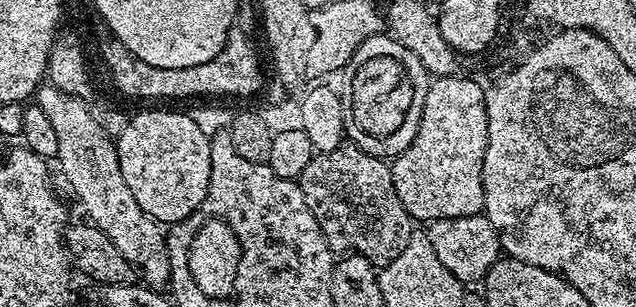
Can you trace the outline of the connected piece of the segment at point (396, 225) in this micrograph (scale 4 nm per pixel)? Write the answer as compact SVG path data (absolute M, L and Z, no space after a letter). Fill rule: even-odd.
M344 142L337 150L316 152L297 183L332 253L358 254L372 262L386 262L409 246L413 221L401 206L401 198L397 198L391 164L386 159Z

